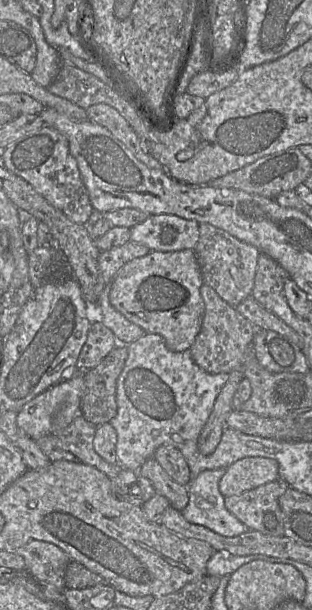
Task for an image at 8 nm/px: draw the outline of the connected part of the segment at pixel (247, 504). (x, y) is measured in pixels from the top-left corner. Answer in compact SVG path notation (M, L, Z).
M277 479L242 494L224 497L225 507L249 530L284 536L279 498L288 487L285 481Z

